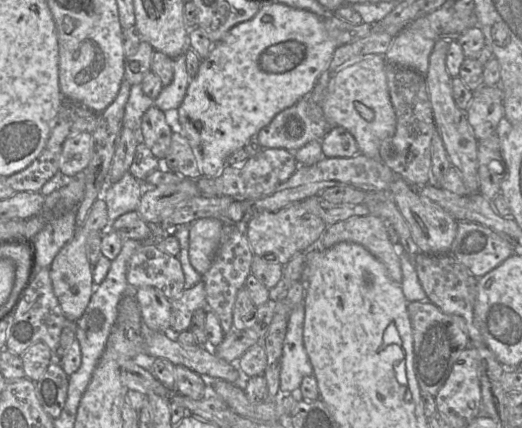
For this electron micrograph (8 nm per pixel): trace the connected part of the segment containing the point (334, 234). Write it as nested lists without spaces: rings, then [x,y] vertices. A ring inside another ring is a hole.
[[[369,214],[336,222],[327,227],[314,247],[328,249],[340,242],[363,246],[384,265],[388,276],[401,285],[399,251],[389,240],[387,226],[382,219]]]

